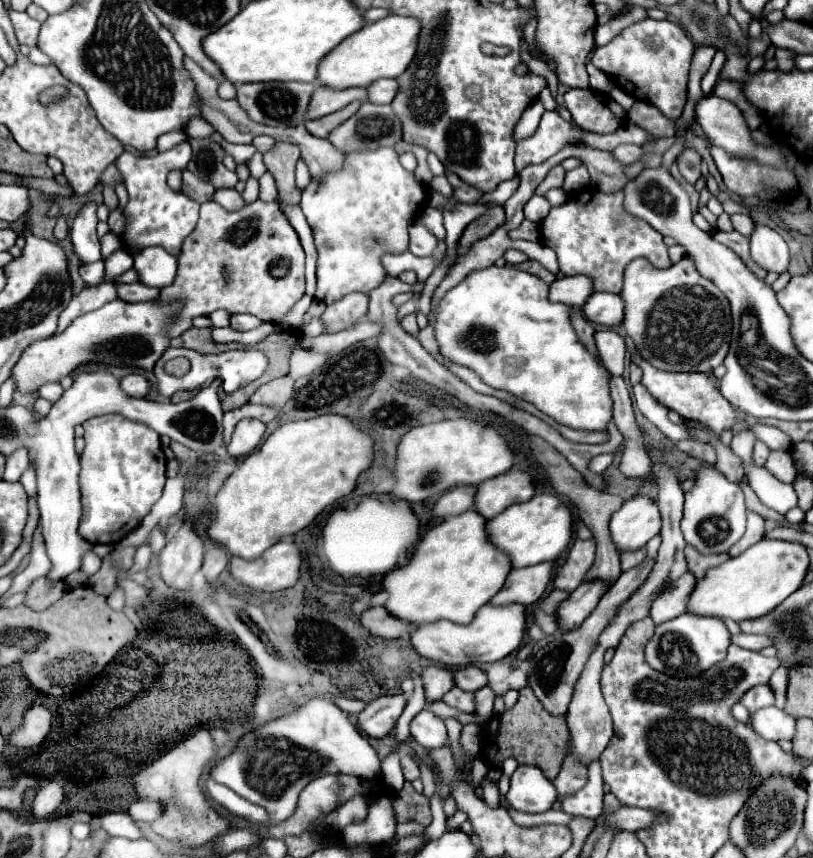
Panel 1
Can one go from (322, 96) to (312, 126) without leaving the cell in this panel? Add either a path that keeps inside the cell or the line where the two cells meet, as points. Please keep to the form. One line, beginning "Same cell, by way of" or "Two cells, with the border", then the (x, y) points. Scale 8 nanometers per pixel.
Two cells, with the border (306, 121), (331, 115), (343, 109), (352, 101), (360, 100), (362, 102)

